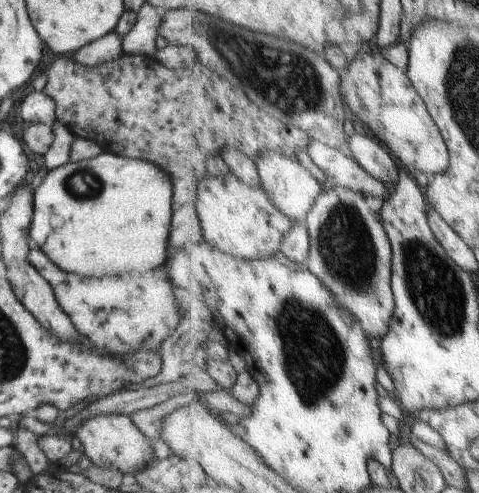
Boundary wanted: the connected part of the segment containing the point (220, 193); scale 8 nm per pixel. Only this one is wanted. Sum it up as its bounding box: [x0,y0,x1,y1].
[197,171,302,260]

